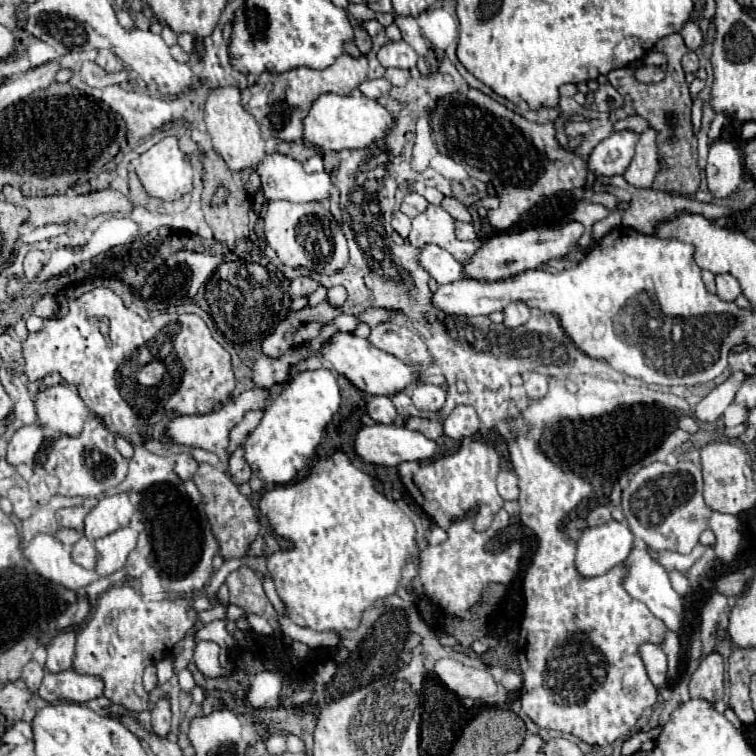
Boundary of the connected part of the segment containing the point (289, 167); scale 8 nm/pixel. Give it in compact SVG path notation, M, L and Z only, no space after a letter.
M274 152L268 154L256 168L262 180L264 206L270 200L290 200L290 202L312 202L326 200L332 188L330 176L306 174L302 164L288 154Z

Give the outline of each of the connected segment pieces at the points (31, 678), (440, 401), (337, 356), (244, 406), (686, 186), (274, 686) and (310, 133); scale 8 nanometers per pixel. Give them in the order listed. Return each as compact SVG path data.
M32 660L32 662L28 662L28 664L24 666L24 670L22 670L22 678L24 678L26 686L28 686L32 692L36 692L36 690L40 688L40 682L42 682L44 674L46 674L44 664L34 662L34 660Z
M416 384L410 390L410 398L416 408L426 410L426 412L438 412L444 406L446 392L434 384Z
M332 334L332 338L328 338L328 342L324 344L324 350L320 350L320 356L326 362L330 362L338 374L346 376L356 388L360 388L366 394L392 396L404 390L406 386L416 384L418 378L418 366L404 364L396 356L378 350L366 338L360 338L356 334Z
M280 384L280 386L274 386L270 390L248 390L248 392L242 392L240 396L228 400L220 410L216 412L208 412L208 414L192 414L192 416L176 416L168 422L168 428L166 428L166 436L174 442L174 444L182 444L182 446L194 446L194 448L204 448L208 452L214 452L218 454L220 458L220 464L222 468L228 472L228 434L232 430L232 426L236 426L242 416L248 412L248 410L256 410L256 408L266 408L266 404L270 400L274 400L282 390L286 388L286 384Z
M668 34L656 42L655 50L664 53L667 58L666 78L658 84L644 84L634 78L634 72L630 68L612 70L608 74L610 84L622 94L624 106L610 112L610 120L616 122L620 118L626 118L630 114L644 116L650 126L658 132L658 154L662 160L662 170L656 174L656 180L652 184L654 190L668 190L668 192L682 192L682 194L694 194L700 184L700 172L698 172L698 142L690 118L692 110L692 96L688 90L688 82L684 78L682 70L682 56L688 52L684 40L680 34Z
M258 672L248 682L246 704L250 708L272 708L278 704L282 692L282 676L278 672Z
M355 89L350 95L340 96L340 94L322 94L312 102L312 110L304 118L304 140L322 148L322 150L352 150L352 148L364 148L376 142L386 134L386 128L392 126L392 116L386 108L382 108L376 100L371 100L362 96L358 89Z

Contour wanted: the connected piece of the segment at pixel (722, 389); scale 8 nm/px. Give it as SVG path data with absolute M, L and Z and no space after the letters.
M732 372L728 376L728 380L724 380L720 386L716 386L706 398L702 398L698 404L696 404L696 418L698 420L704 420L704 422L714 422L718 420L724 410L728 408L730 402L734 402L734 396L742 384L742 380L746 378L746 374L740 374L740 372Z

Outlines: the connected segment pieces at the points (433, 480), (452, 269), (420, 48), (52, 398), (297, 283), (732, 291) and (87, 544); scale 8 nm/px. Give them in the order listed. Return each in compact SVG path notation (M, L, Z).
M464 440L460 444L460 448L454 452L454 454L446 454L442 458L438 458L436 462L426 462L422 466L422 462L402 462L398 466L398 474L404 482L404 486L408 488L408 492L412 494L412 498L420 504L420 508L444 530L448 530L448 526L458 520L467 516L468 512L474 510L474 530L478 532L478 522L482 526L490 526L492 524L492 518L498 510L502 510L504 506L504 500L500 498L498 490L496 490L496 478L502 470L502 456L500 452L486 444L486 442L480 442L480 440Z
M426 244L418 248L418 264L438 282L448 284L464 278L464 268L446 250L436 244Z
M396 14L396 16L394 16L394 24L400 28L404 42L408 42L420 56L426 56L426 54L428 54L428 44L426 44L426 40L420 36L420 28L418 28L416 18Z
M64 384L40 390L34 398L34 406L38 412L38 422L58 434L80 434L84 420L90 416L90 410L78 392Z
M300 276L294 278L290 284L290 296L292 298L300 298L300 296L310 296L314 290L318 288L318 282L312 280L310 276Z
M718 274L716 276L716 294L722 298L722 300L736 300L736 296L742 294L742 288L740 288L740 282L730 276L730 274Z
M80 538L74 546L72 546L72 558L76 564L80 564L86 570L94 570L96 568L96 548L88 538Z

